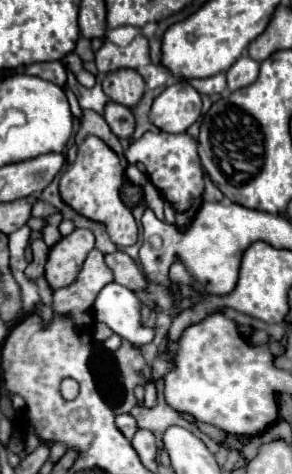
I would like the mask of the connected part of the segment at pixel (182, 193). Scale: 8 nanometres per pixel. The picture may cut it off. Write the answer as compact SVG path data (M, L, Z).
M146 131L138 141L132 141L132 145L126 151L128 163L144 163L148 179L154 183L154 187L160 191L162 197L172 205L176 213L186 213L194 199L200 199L204 193L204 169L200 165L198 157L198 145L196 139L188 133L152 133Z

